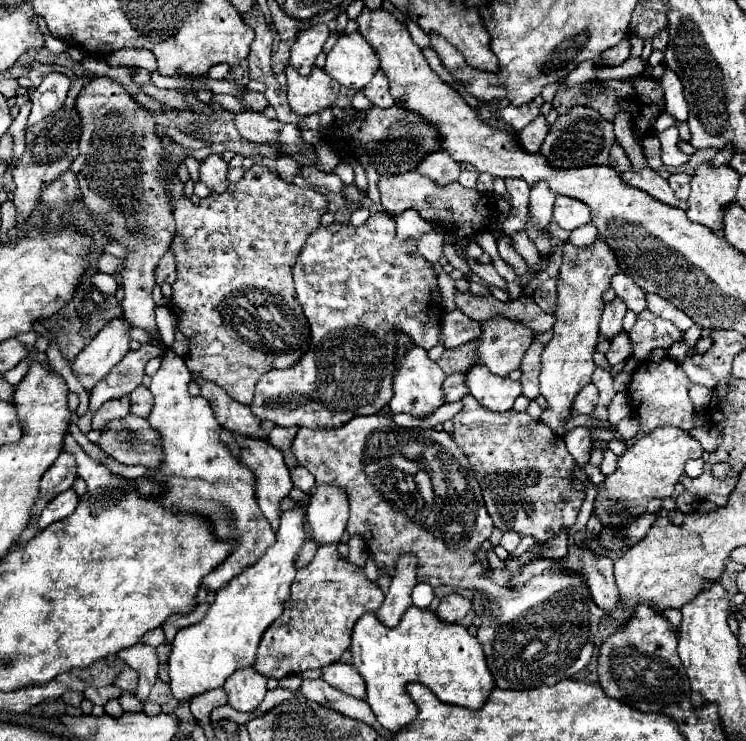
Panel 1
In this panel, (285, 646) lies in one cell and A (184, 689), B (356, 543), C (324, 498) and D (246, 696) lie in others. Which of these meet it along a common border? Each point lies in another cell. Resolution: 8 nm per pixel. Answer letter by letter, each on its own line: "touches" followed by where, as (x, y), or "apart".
A: touches (275, 619)
B: touches (353, 563)
C: touches (327, 545)
D: touches (259, 672)

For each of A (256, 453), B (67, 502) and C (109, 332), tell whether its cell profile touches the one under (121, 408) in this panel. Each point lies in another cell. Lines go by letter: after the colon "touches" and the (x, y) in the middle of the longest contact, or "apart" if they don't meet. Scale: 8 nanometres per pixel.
A: apart
B: apart
C: apart

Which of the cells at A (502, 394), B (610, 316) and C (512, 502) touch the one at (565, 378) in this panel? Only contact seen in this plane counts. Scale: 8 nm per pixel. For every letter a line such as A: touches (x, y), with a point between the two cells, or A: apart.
A: apart
B: touches (600, 319)
C: touches (550, 428)

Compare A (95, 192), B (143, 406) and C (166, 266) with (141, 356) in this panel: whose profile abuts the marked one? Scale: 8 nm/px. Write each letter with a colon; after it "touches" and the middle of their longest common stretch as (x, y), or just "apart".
A: touches (156, 347)
B: touches (134, 389)
C: apart

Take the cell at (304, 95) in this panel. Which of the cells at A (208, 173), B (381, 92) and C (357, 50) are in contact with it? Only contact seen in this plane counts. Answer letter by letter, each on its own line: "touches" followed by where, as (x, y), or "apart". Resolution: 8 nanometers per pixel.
A: apart
B: apart
C: touches (331, 77)

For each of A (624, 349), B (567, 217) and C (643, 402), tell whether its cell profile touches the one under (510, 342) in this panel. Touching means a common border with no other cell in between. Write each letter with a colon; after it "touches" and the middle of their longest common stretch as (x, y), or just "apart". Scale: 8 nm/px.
A: apart
B: apart
C: apart

